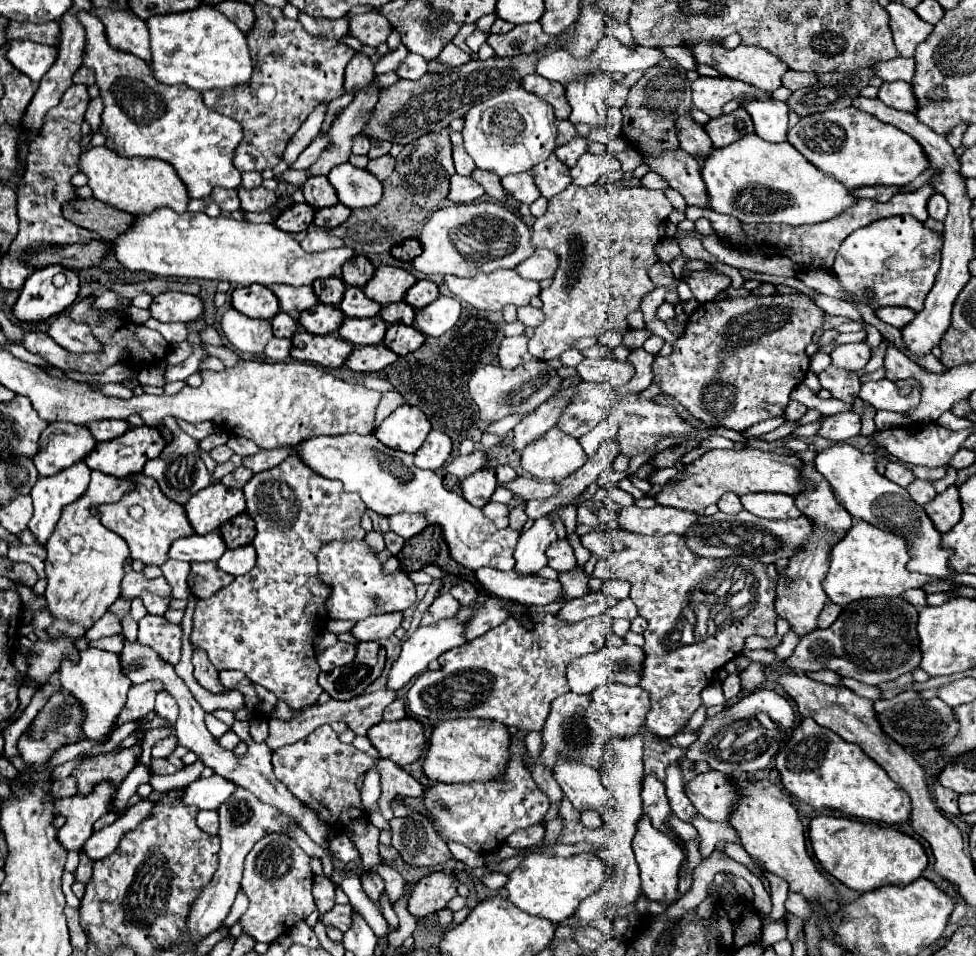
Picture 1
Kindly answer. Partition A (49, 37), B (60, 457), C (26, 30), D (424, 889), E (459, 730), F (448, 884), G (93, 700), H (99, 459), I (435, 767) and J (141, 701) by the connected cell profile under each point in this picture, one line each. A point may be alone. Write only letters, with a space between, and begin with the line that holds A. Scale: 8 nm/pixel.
A C
B
D F
E I
G
H
J

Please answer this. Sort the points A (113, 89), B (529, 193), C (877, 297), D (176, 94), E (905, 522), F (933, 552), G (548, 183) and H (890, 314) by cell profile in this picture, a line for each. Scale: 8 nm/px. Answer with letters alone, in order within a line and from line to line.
A D
B
C
E F
G
H

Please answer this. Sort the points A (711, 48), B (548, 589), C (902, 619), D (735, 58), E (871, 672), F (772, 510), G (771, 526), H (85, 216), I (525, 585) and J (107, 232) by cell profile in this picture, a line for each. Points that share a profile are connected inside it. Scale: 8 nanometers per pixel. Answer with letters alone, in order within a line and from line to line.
A D
B I
C E
F
G
H J

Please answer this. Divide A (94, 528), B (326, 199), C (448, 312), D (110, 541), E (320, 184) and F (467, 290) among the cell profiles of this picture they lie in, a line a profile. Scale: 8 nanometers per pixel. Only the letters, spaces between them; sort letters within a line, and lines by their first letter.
A D
B E
C
F

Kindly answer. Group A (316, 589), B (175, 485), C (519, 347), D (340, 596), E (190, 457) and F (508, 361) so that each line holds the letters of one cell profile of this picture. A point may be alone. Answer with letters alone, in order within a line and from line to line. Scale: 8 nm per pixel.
A
B E
C F
D

